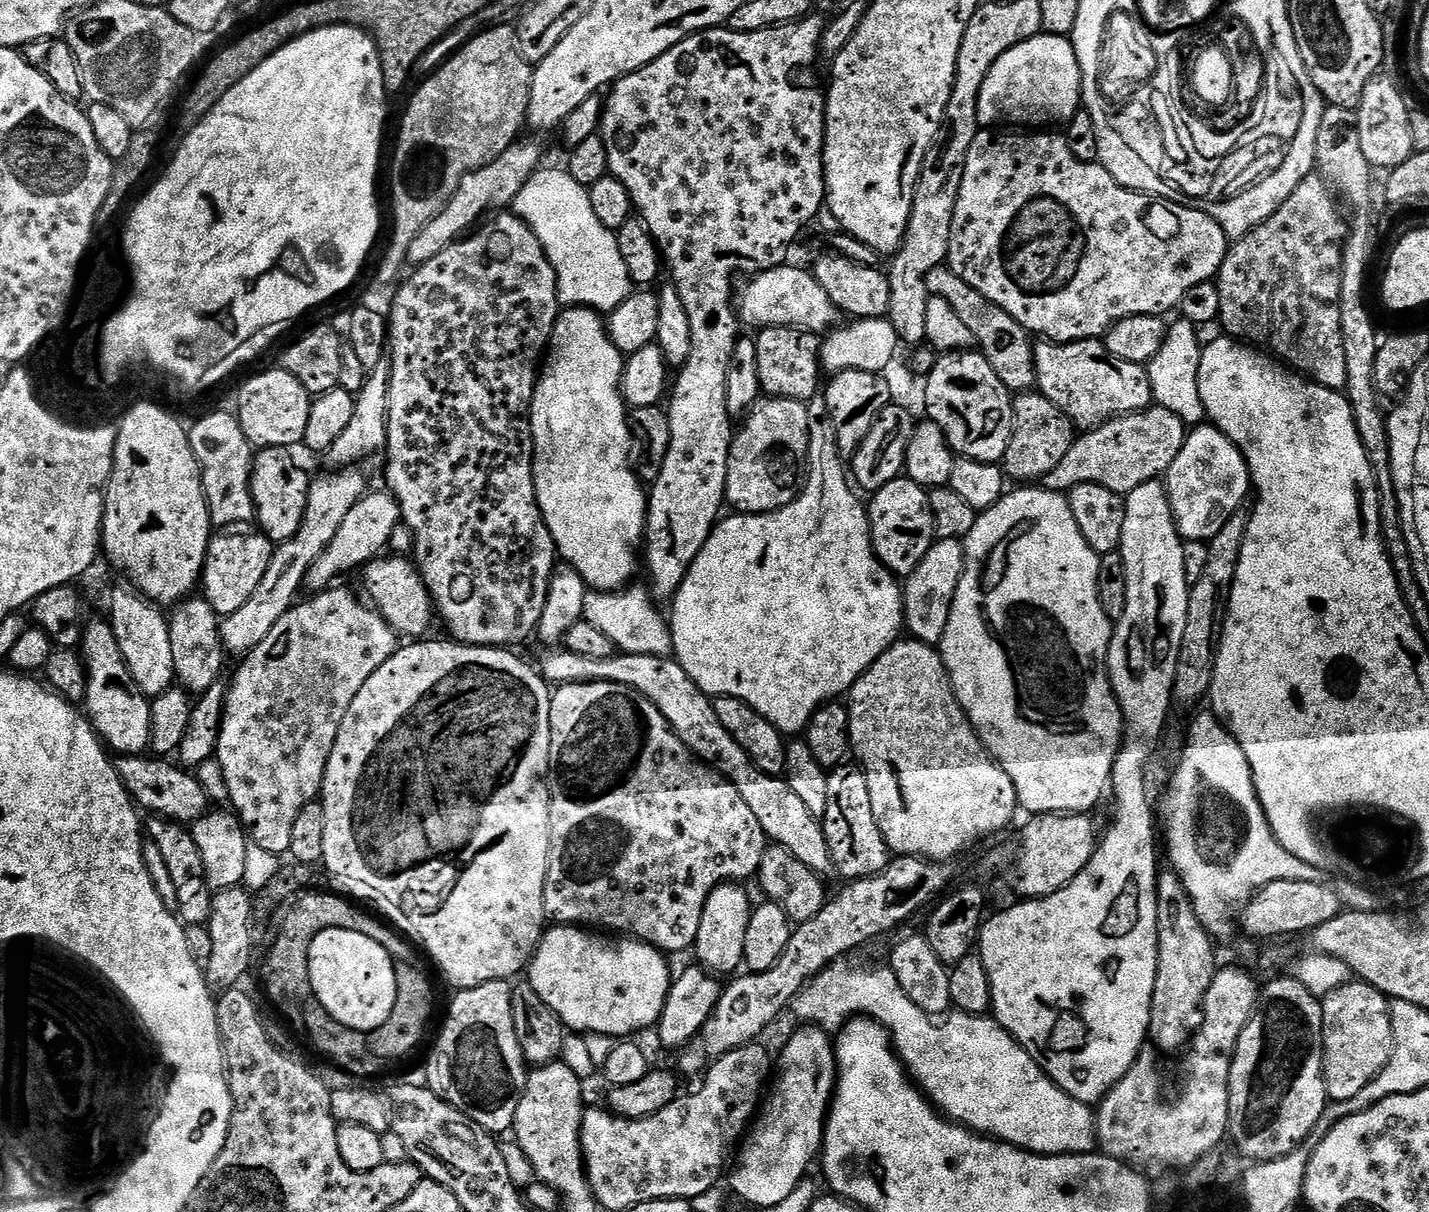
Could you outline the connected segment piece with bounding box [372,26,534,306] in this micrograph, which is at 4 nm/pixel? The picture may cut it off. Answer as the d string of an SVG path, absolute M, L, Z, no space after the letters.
M493 26L453 52L419 85L420 89L413 94L404 112L400 137L396 140L396 153L392 156L392 241L372 280L377 305L391 305L393 289L401 279L400 271L406 268L410 242L414 242L420 231L446 207L454 190L458 190L458 182L462 182L466 174L494 162L509 146L517 143L521 135L520 127L523 129L528 119L533 71L533 65L524 60L519 50L517 29L512 26Z

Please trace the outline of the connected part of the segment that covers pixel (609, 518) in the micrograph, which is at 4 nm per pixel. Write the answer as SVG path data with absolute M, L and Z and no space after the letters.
M565 307L556 320L550 347L547 349L546 359L542 364L542 375L537 379L536 392L532 396L532 469L534 470L534 486L536 487L538 506L542 510L546 526L556 543L559 559L563 563L569 564L574 570L578 570L578 574L582 574L584 583L588 585L589 589L598 592L615 592L623 589L631 581L628 579L636 572L638 545L644 540L644 519L648 517L646 488L633 472L630 459L632 455L632 429L628 426L630 412L625 405L624 396L620 392L620 380L624 376L625 363L626 356L616 348L608 335L608 329L601 313L591 308Z

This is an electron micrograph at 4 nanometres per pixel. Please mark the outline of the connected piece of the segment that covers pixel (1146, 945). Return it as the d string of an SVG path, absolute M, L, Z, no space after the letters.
M1159 479L1146 482L1142 486L1138 486L1133 492L1127 493L1124 501L1126 506L1126 522L1122 522L1122 542L1120 543L1120 553L1124 559L1124 565L1126 566L1126 610L1122 610L1122 618L1115 621L1112 630L1112 641L1108 647L1108 681L1112 683L1112 689L1116 695L1116 701L1120 707L1120 713L1124 719L1124 732L1120 735L1120 749L1114 759L1112 759L1112 779L1110 781L1110 792L1116 795L1116 802L1118 808L1116 810L1116 821L1108 828L1108 833L1103 833L1102 839L1096 845L1096 853L1090 858L1090 862L1086 862L1086 866L1078 874L1078 878L1074 878L1068 885L1062 890L1058 890L1054 894L1049 896L1040 896L1037 900L1029 900L1027 898L1021 899L1020 904L1016 904L1013 908L1008 908L1005 912L996 912L985 919L981 929L980 938L978 941L978 955L982 958L982 962L986 966L986 974L990 974L990 990L992 991L992 1011L991 1015L997 1022L1011 1034L1011 1036L1017 1040L1024 1049L1033 1058L1039 1062L1041 1070L1051 1078L1051 1080L1059 1086L1062 1090L1066 1090L1066 1094L1070 1094L1074 1098L1078 1098L1078 1102L1089 1106L1099 1105L1103 1100L1105 1094L1112 1089L1112 1087L1120 1081L1121 1078L1130 1070L1130 1066L1134 1066L1134 1062L1138 1058L1138 1054L1146 1047L1146 1041L1149 1039L1150 1033L1148 1027L1152 1021L1152 999L1154 998L1154 982L1156 981L1156 975L1158 974L1158 894L1156 893L1156 877L1158 875L1158 867L1156 868L1156 832L1158 836L1158 816L1152 813L1152 800L1148 797L1148 763L1156 756L1156 751L1160 748L1160 739L1164 736L1164 727L1168 724L1168 711L1174 708L1174 701L1172 698L1172 687L1174 686L1174 678L1176 677L1176 667L1178 666L1178 658L1180 657L1180 651L1182 650L1182 642L1184 641L1184 635L1186 634L1186 610L1188 609L1188 593L1190 586L1186 582L1186 570L1183 566L1183 548L1185 541L1180 538L1180 531L1176 529L1176 523L1174 522L1174 514L1172 513L1172 507L1170 506L1170 498L1168 497L1167 487Z

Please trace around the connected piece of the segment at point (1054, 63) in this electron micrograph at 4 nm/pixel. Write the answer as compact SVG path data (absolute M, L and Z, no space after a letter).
M1047 34L1035 36L1006 50L1006 54L1002 54L998 62L990 66L990 74L986 74L986 82L982 82L982 90L978 94L978 122L982 126L1008 126L1008 123L1032 124L1028 126L1067 125L1068 120L1081 111L1081 86L1082 74L1071 39Z

